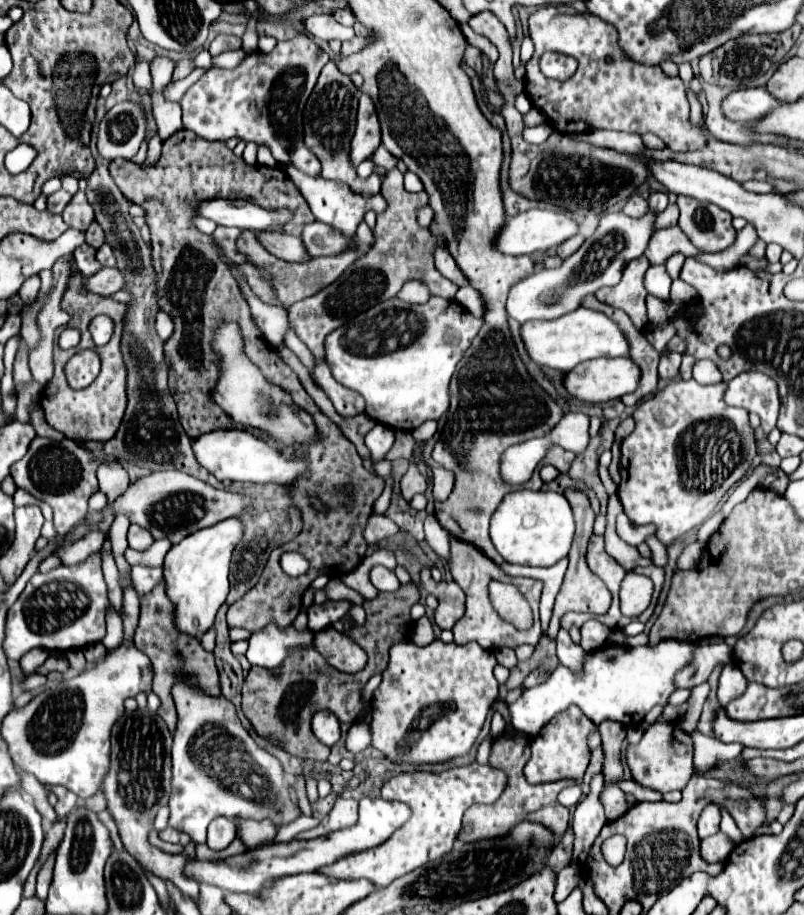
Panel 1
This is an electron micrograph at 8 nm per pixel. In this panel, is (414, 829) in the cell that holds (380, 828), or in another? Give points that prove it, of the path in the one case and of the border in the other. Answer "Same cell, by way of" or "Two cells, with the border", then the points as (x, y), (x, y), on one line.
Two cells, with the border (351, 855), (379, 847), (390, 839), (394, 831), (397, 831), (404, 823), (410, 820), (410, 806), (401, 801), (388, 801), (382, 795)

